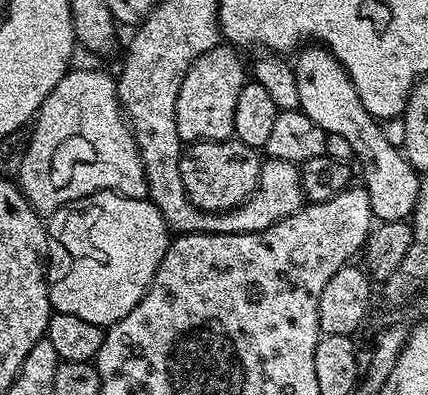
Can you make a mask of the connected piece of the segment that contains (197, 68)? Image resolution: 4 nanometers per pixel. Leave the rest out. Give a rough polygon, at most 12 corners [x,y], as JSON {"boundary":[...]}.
{"boundary":[[209,49],[177,93],[184,144],[234,136],[240,52]]}

